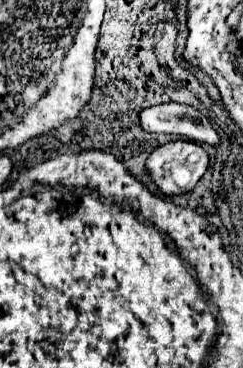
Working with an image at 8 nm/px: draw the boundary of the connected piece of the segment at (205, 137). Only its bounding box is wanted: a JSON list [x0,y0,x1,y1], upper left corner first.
[141,103,221,145]

